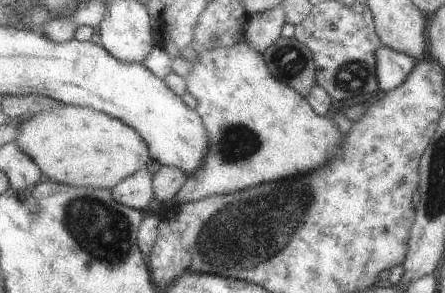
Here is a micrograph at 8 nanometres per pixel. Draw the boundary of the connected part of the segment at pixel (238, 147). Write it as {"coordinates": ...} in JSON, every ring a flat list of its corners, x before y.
{"coordinates":[[243,39,229,46,203,49,197,54,188,54,186,58,191,68,182,76,185,91,196,100,195,110,204,126,209,148,198,169,184,180,166,208,193,202,210,194,231,194,258,183,314,172,314,169,333,159,341,149,343,135,338,132,332,119,318,115,299,93,272,78,261,54]]}

